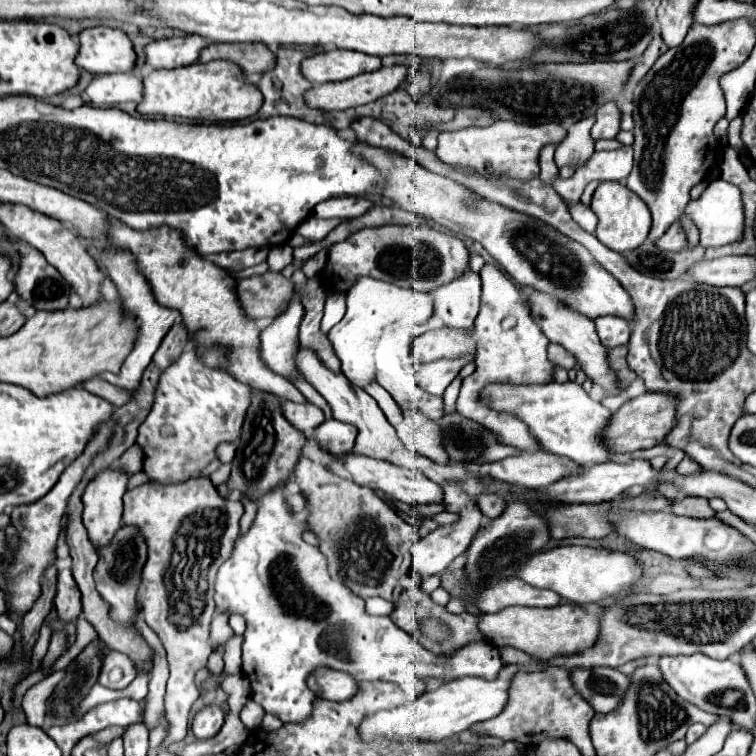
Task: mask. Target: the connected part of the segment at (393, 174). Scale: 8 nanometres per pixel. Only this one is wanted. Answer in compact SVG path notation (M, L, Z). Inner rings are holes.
M356 142L352 146L352 154L360 154L364 160L372 162L372 166L376 166L376 170L384 176L384 184L380 190L384 198L392 200L404 210L410 210L444 226L452 234L462 234L474 242L480 242L484 250L518 284L528 284L534 290L552 294L572 310L578 310L592 320L612 314L626 318L632 324L632 300L628 292L620 286L620 282L612 278L612 274L608 274L592 258L592 254L584 250L584 246L566 238L552 226L528 214L504 208L496 202L476 198L476 194L466 190L462 184L428 172L404 154L366 146L364 142Z

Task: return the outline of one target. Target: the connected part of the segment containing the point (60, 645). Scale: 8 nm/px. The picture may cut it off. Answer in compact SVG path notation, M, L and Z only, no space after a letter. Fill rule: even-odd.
M56 632L56 634L52 634L48 654L46 654L44 660L42 660L42 668L52 666L52 662L54 662L54 660L64 652L64 650L66 650L66 646L64 646L64 632Z

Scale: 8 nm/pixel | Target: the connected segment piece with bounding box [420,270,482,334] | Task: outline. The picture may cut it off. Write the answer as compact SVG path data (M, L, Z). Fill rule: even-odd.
M472 270L464 274L464 278L456 278L456 282L450 282L448 286L440 286L440 290L430 292L434 296L434 314L422 326L420 334L442 328L440 316L448 316L448 328L472 330L478 316L480 292L480 276Z

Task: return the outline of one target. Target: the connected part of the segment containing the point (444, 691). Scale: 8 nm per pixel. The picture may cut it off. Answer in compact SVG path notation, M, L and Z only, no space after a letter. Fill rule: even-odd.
M504 664L494 680L484 680L478 676L464 676L460 680L452 680L442 684L436 690L428 690L412 704L406 704L396 710L378 712L372 718L366 718L360 726L360 734L364 740L372 740L376 736L384 738L418 738L418 740L450 740L462 730L468 730L476 722L484 722L496 718L506 702L508 690L518 672L538 672L540 664Z

